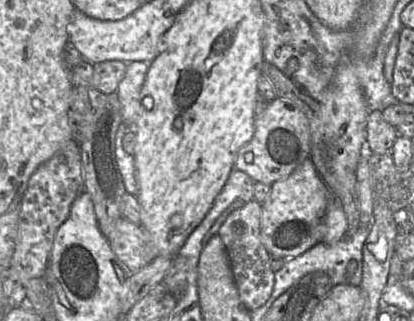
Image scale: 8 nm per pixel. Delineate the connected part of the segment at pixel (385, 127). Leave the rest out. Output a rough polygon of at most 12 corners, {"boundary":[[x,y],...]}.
{"boundary":[[380,110],[370,112],[367,151],[391,153],[396,127]]}

